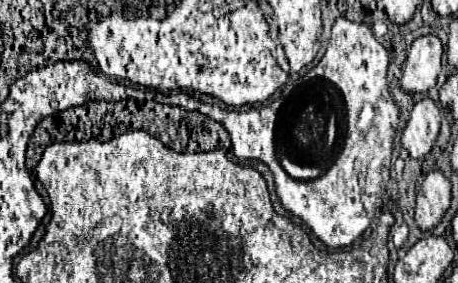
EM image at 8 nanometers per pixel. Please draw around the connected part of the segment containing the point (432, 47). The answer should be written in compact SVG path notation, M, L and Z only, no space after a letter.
M436 35L418 37L412 43L408 59L402 67L402 89L408 93L426 93L436 85L440 75L442 43Z

